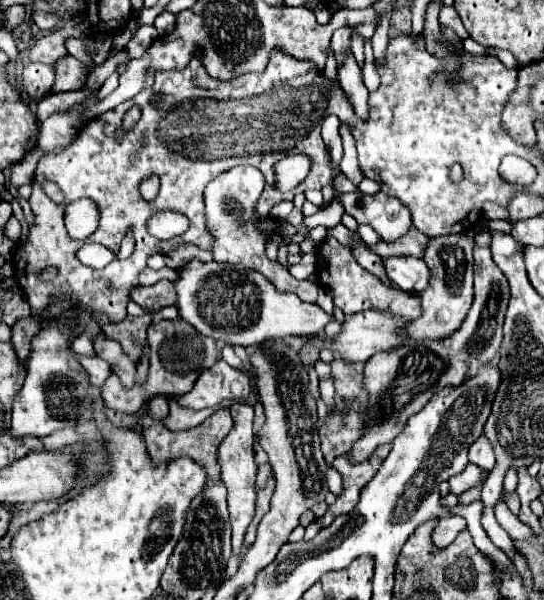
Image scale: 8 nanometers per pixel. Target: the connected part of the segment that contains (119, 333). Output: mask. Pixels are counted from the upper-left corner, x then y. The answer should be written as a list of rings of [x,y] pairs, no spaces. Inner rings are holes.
[[[145,311],[141,317],[133,317],[127,315],[121,323],[101,323],[101,329],[105,333],[107,339],[113,339],[117,343],[121,343],[123,351],[135,361],[139,363],[141,355],[145,353],[145,345],[147,345],[147,327],[153,323],[153,313]]]

